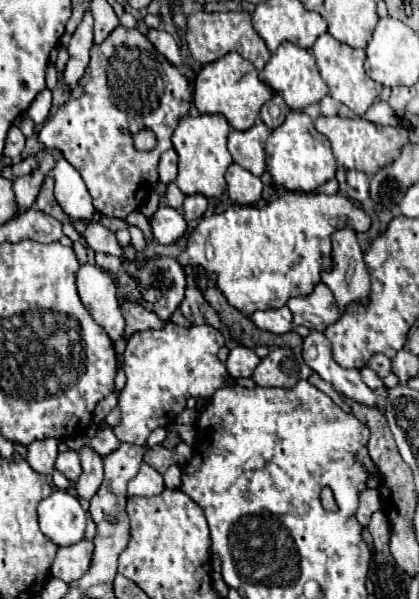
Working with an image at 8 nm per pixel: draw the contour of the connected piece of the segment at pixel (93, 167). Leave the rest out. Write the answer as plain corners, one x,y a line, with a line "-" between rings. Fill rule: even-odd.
119,25
107,41
91,47
89,81
83,95
59,107
39,131
39,141
47,149
59,149
81,173
101,215
125,219
159,183
159,157
173,147
171,133
179,117
189,113
191,99
189,81
179,67
171,65
139,29
-
141,129
155,133
155,149
139,151
135,147
133,137

